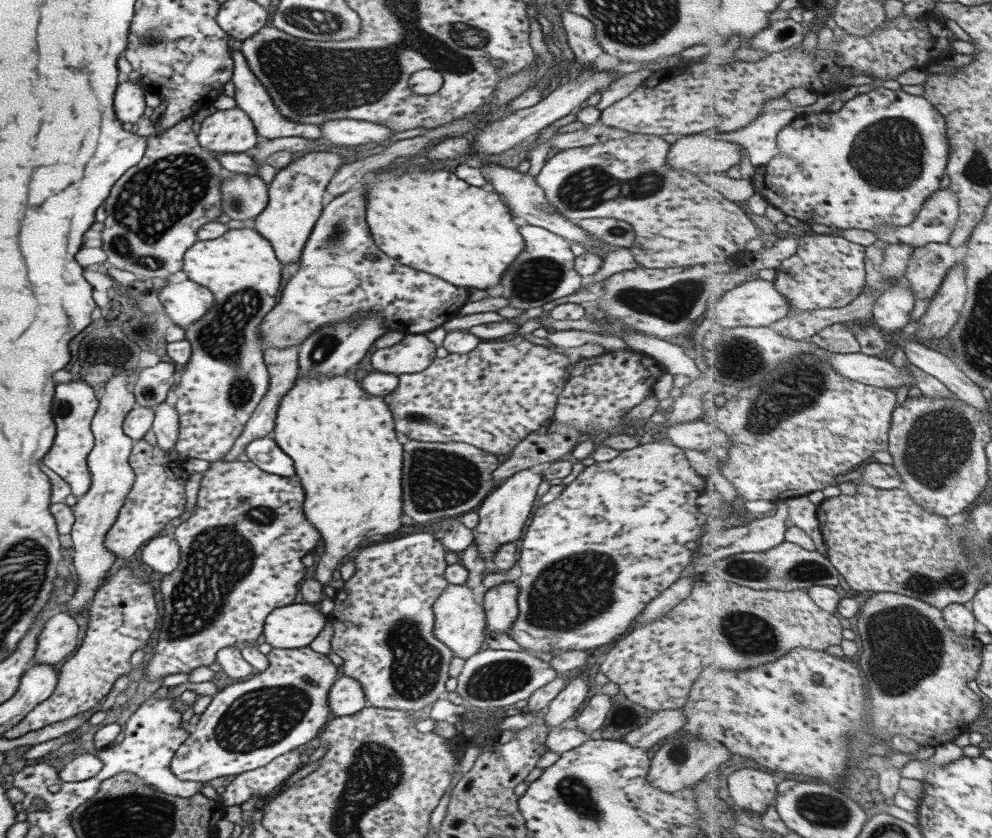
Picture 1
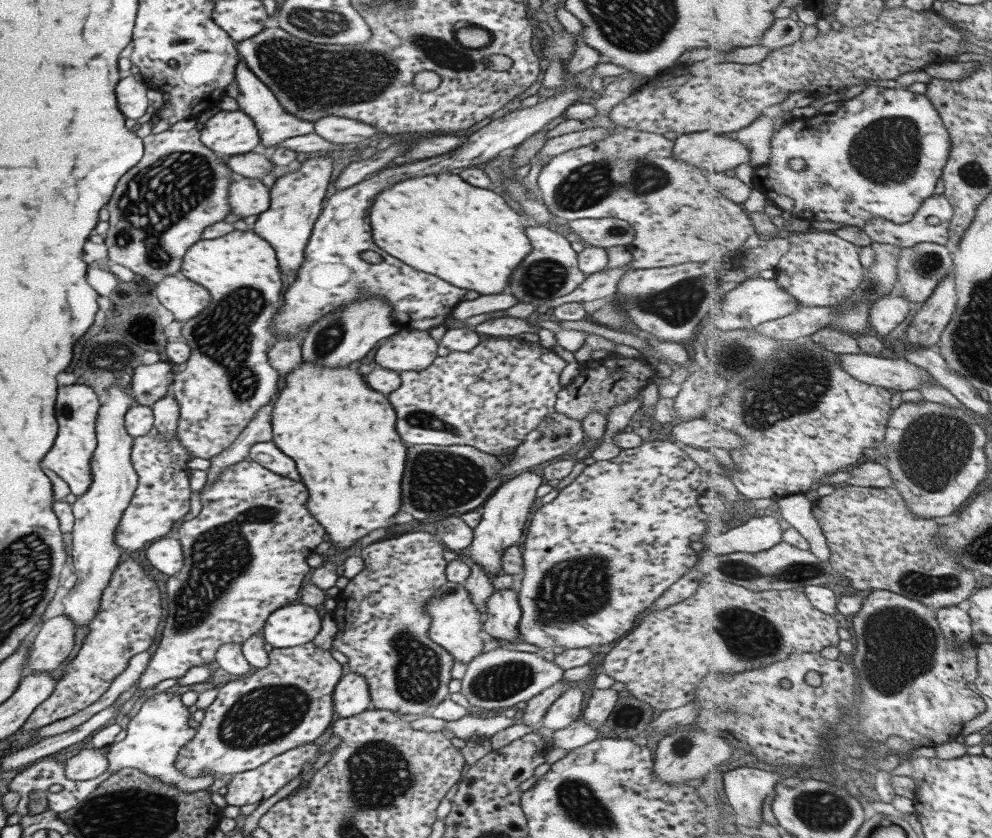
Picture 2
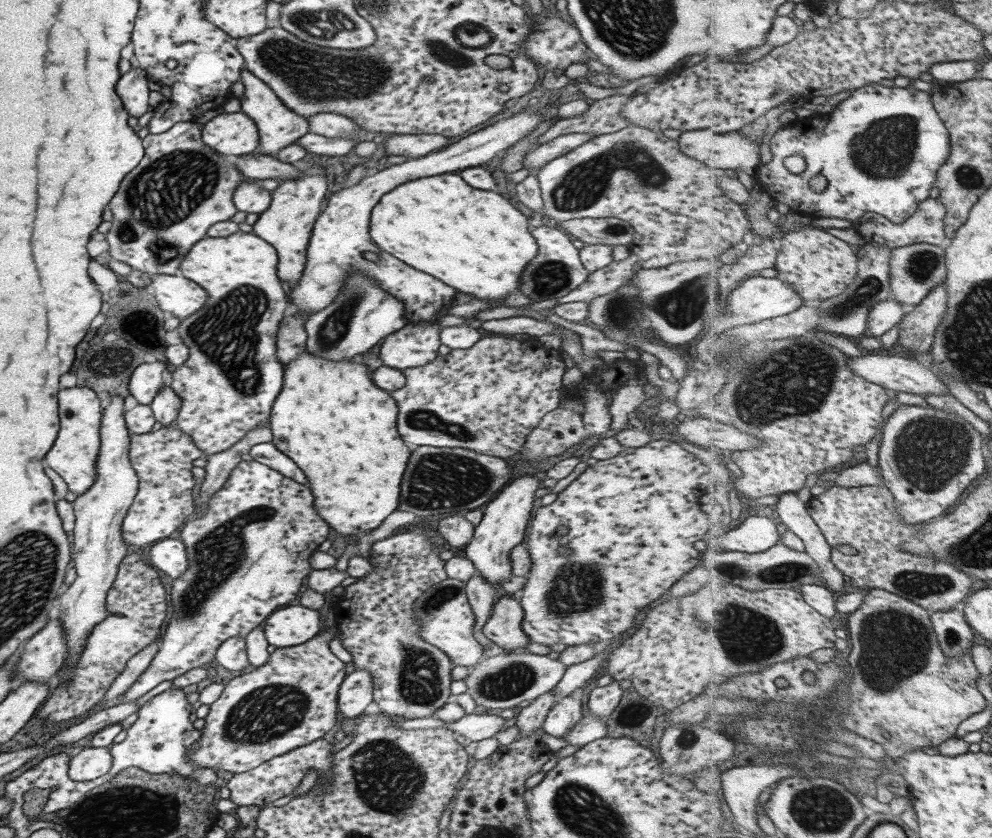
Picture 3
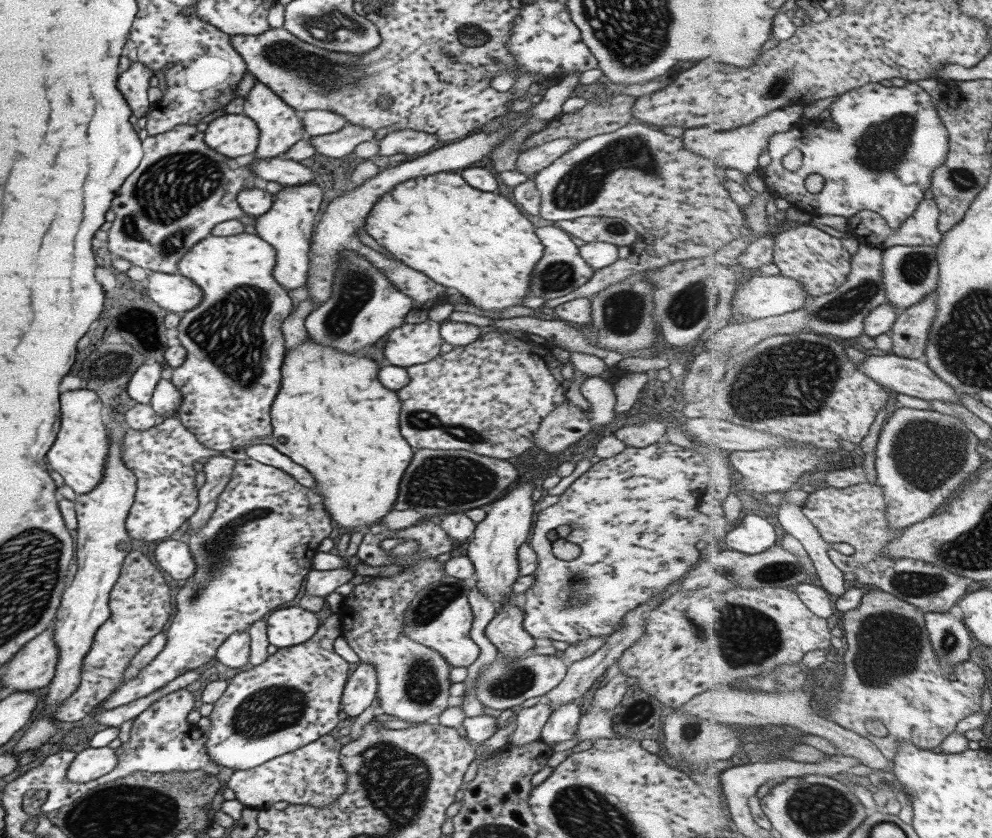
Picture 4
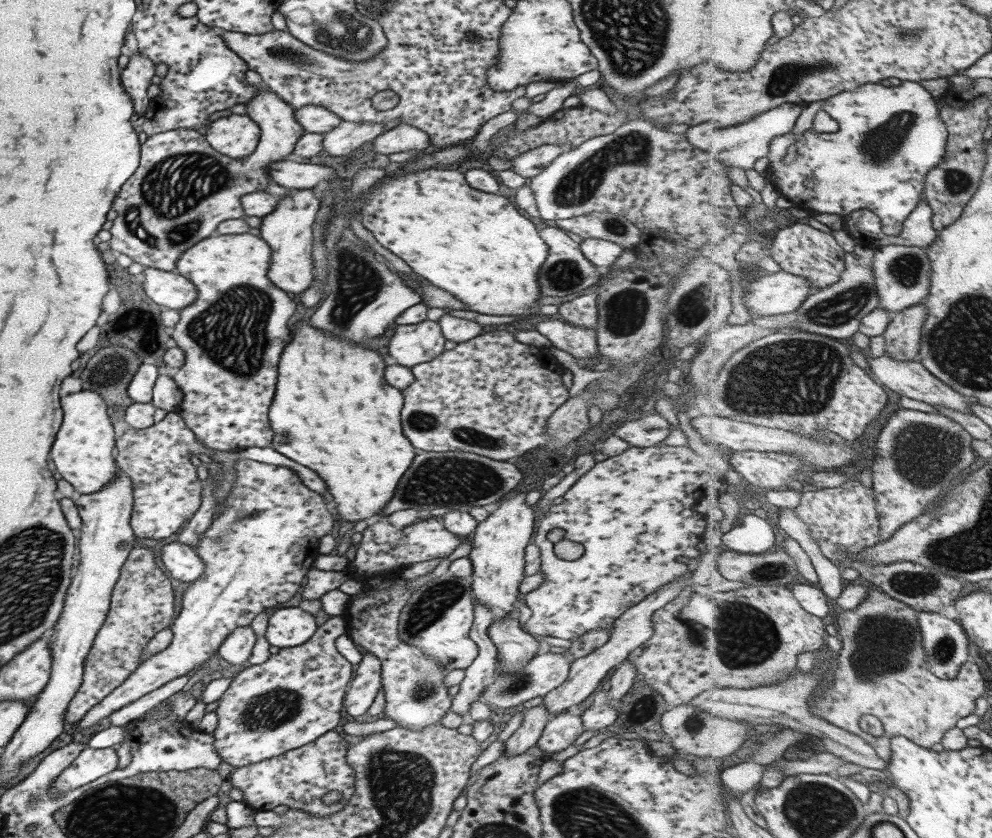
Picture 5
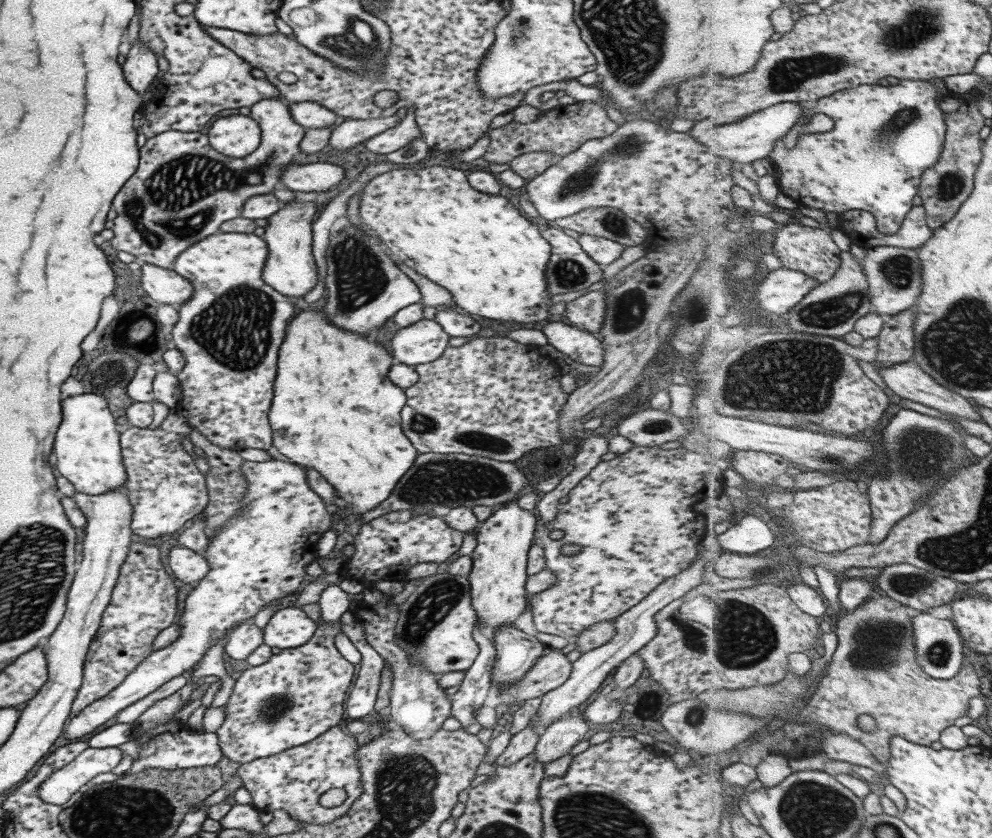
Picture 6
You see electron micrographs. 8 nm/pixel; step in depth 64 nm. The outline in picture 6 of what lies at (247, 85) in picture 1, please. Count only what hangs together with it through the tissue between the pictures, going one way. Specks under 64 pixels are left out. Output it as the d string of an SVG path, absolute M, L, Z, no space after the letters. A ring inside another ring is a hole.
M265 98L265 100L259 100L259 102L251 104L251 106L249 106L248 117L252 118L260 129L260 144L254 152L251 152L251 155L244 158L224 158L223 154L218 154L216 150L210 148L210 145L208 144L208 137L205 134L200 135L199 132L179 132L167 130L162 132L162 134L157 134L155 137L147 139L145 144L138 148L139 164L137 165L137 174L133 174L133 176L131 176L131 178L123 184L123 188L119 190L119 194L115 194L115 198L113 198L113 210L115 210L117 214L115 214L113 228L111 228L113 231L113 237L110 239L110 245L116 251L122 250L123 252L129 252L129 254L132 254L133 257L135 257L135 261L140 264L145 263L159 266L163 269L172 269L173 262L176 259L175 256L177 256L179 252L185 250L187 246L191 246L191 244L199 242L201 238L205 238L205 236L209 236L209 234L215 234L215 230L219 228L219 224L225 222L225 220L231 220L231 218L239 217L243 204L248 199L251 199L256 195L272 193L275 184L279 182L279 177L281 177L281 174L286 170L286 167L288 165L293 165L295 158L297 158L297 156L301 153L301 150L299 149L299 142L301 142L306 130L299 127L291 118L288 104L286 102L282 103L280 100L277 100L277 98Z

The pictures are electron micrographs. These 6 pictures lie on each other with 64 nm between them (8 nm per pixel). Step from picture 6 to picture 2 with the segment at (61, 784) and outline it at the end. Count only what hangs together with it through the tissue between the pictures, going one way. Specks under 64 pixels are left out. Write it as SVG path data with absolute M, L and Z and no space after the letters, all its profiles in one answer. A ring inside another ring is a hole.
M81 749L64 762L64 776L72 781L87 781L107 770L104 749Z

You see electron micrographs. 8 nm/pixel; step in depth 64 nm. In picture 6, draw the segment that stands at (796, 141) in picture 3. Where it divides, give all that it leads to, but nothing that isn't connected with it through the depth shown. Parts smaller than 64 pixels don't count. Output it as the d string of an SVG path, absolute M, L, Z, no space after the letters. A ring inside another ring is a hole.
M900 79L897 85L884 87L881 85L861 85L854 89L845 89L838 93L823 97L817 101L817 105L809 109L809 113L805 113L807 123L814 114L827 114L835 120L835 128L831 132L806 133L801 135L795 147L792 150L785 148L785 142L779 142L774 149L773 160L777 166L777 184L780 191L791 198L795 203L819 209L823 212L835 212L841 215L851 210L861 210L871 212L877 218L878 229L885 234L895 234L902 228L903 222L906 220L907 213L914 209L913 202L915 196L919 196L922 187L923 176L927 170L933 169L939 163L942 157L944 146L946 145L946 135L948 125L946 123L946 114L939 108L942 99L937 92L937 88L931 82L926 80Z

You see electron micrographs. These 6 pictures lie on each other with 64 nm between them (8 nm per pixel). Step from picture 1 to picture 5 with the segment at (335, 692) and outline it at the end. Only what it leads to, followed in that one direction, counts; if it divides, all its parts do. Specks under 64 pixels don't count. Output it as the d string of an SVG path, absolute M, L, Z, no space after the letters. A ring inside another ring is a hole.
M362 654L342 700L347 718L365 714L379 689L381 689L379 659L373 654Z

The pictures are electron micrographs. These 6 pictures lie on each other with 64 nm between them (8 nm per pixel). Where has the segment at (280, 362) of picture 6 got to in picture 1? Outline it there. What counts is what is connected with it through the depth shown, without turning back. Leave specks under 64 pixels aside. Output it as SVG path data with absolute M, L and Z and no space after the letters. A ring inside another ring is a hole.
M347 374L345 376L333 376L327 377L327 375L305 375L305 377L296 377L291 385L291 390L287 391L281 400L277 412L275 413L275 420L273 429L271 432L271 438L273 442L287 455L292 458L294 468L294 478L299 481L299 484L303 486L303 515L317 531L321 533L319 538L319 544L323 546L323 553L318 556L317 567L315 568L315 574L312 578L317 580L319 584L327 584L331 580L331 574L335 572L337 564L340 564L343 560L343 556L348 554L355 548L359 549L361 540L367 540L373 534L389 534L394 530L397 530L402 525L402 512L401 512L401 444L397 442L395 438L395 432L393 432L393 416L389 411L388 404L385 404L382 397L375 398L371 394L365 394L365 391L361 390L361 386L355 382L353 378L349 378Z

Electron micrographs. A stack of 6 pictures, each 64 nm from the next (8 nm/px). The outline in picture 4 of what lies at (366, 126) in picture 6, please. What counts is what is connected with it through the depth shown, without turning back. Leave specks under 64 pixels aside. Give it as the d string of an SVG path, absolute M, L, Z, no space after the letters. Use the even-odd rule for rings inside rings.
M346 122L342 128L335 132L309 138L320 155L329 158L344 158L347 154L353 153L353 149L358 144L371 141L374 136L375 131Z

